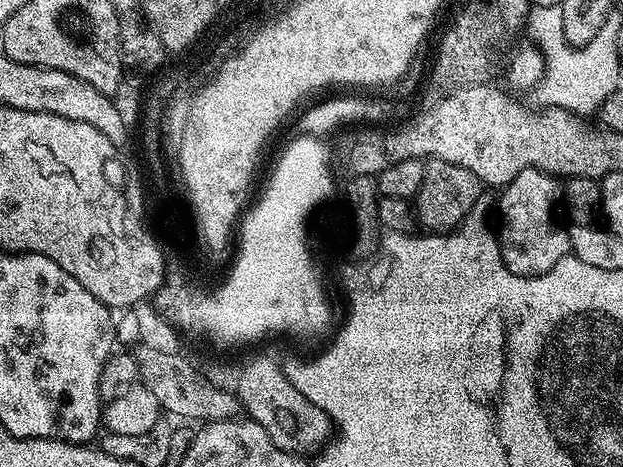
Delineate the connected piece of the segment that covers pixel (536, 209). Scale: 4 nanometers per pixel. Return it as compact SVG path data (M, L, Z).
M534 167L524 169L512 177L512 181L501 188L498 199L498 211L502 214L502 228L497 228L498 247L502 250L504 265L520 277L536 277L548 273L561 259L571 254L570 233L554 220L554 202L560 199L560 183L547 171L538 171Z

